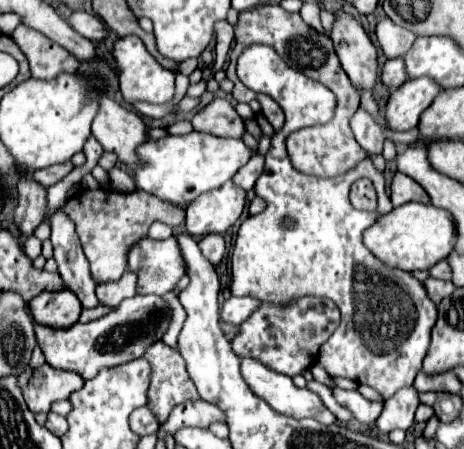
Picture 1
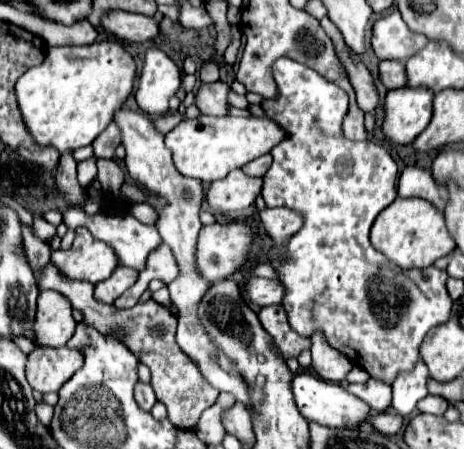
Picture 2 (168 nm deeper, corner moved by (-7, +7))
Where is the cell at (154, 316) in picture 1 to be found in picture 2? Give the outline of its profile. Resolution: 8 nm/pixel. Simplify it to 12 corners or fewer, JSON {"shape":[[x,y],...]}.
{"shape":[[79,323],[73,339],[67,343],[69,349],[87,345],[89,325]]}

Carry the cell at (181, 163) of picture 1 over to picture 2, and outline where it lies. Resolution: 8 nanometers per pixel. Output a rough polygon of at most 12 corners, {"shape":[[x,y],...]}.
{"shape":[[267,117],[183,119],[165,135],[185,177],[213,183],[269,153]]}

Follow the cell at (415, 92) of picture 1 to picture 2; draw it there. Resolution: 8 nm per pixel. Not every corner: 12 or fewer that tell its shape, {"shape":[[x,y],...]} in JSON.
{"shape":[[387,91],[381,129],[409,145],[431,121],[433,91]]}

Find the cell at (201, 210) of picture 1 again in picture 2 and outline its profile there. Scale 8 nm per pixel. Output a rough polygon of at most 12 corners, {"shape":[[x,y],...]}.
{"shape":[[235,169],[209,187],[217,215],[243,211],[261,193],[263,177]]}

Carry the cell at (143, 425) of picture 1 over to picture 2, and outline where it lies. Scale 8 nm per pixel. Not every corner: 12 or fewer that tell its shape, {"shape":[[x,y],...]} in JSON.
{"shape":[[137,381],[135,401],[149,411],[155,405],[155,393],[149,383]]}

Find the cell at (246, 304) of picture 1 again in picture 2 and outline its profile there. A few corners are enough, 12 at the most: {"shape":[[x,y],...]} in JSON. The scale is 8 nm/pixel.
{"shape":[[255,277],[245,295],[253,307],[283,301],[279,281]]}

